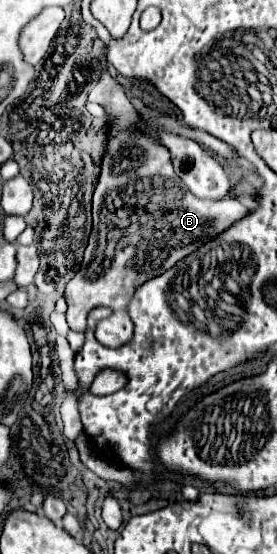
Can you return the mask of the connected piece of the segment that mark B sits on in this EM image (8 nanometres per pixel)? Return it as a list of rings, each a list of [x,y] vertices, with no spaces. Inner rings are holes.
[[[107,69],[101,73],[99,83],[89,95],[89,101],[95,101],[107,109],[111,117],[111,133],[109,147],[101,165],[101,177],[93,195],[93,231],[89,235],[85,259],[81,263],[81,269],[75,273],[75,277],[67,283],[65,289],[65,299],[69,305],[67,323],[73,331],[83,331],[87,325],[87,313],[93,307],[109,307],[117,319],[117,329],[113,329],[113,347],[121,347],[133,337],[133,321],[127,315],[127,305],[133,299],[135,291],[151,277],[171,269],[177,261],[193,253],[211,237],[217,237],[219,233],[227,231],[233,223],[247,217],[249,209],[241,205],[235,197],[225,197],[221,201],[203,201],[197,199],[191,191],[187,191],[183,181],[179,181],[177,173],[173,171],[169,151],[145,133],[145,125],[139,113],[135,111],[135,105],[125,95],[125,87],[119,85]],[[99,255],[111,257],[113,263],[99,263]]]

